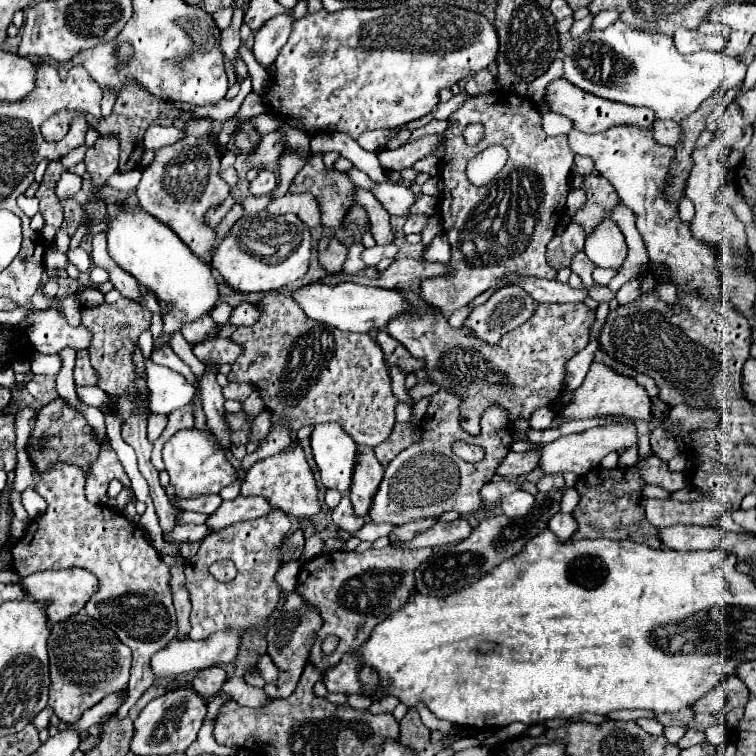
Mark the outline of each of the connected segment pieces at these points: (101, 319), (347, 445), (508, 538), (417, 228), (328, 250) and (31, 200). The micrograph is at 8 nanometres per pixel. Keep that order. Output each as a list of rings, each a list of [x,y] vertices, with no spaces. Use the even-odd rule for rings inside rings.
[[[121,297],[117,303],[111,303],[111,305],[103,303],[101,307],[95,307],[95,309],[85,307],[81,321],[93,333],[93,339],[91,339],[91,345],[87,351],[91,357],[91,365],[95,367],[95,371],[99,375],[99,387],[115,397],[119,417],[121,417],[121,421],[125,421],[127,415],[131,411],[135,411],[135,407],[141,399],[145,399],[145,405],[147,405],[145,373],[141,377],[137,377],[133,373],[131,353],[133,353],[133,347],[135,347],[139,333],[149,329],[151,311],[139,303],[133,303],[133,301]],[[135,393],[139,395],[137,399],[135,399]]]
[[[337,423],[317,425],[311,433],[311,449],[327,489],[347,493],[353,483],[357,463],[357,443]]]
[[[547,491],[535,495],[533,509],[523,517],[507,517],[507,515],[495,515],[483,519],[473,533],[455,545],[443,545],[435,547],[433,555],[417,569],[415,581],[417,581],[417,593],[421,595],[433,595],[433,597],[447,597],[457,591],[461,591],[467,585],[477,583],[483,575],[491,573],[495,567],[499,567],[503,561],[519,555],[537,533],[541,533],[549,519],[561,511],[561,491]]]
[[[418,214],[409,217],[403,227],[403,232],[405,235],[420,233],[426,225],[428,217],[429,216],[427,214]]]
[[[323,237],[319,241],[319,263],[329,271],[329,273],[341,273],[343,261],[347,257],[347,249],[343,243],[339,243],[333,237]]]
[[[19,195],[19,197],[17,197],[17,203],[19,203],[19,207],[27,213],[27,217],[33,217],[33,215],[39,211],[39,201],[37,201],[35,197]]]

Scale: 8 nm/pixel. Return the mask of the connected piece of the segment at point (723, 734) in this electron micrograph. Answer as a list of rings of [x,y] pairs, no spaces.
[[[715,725],[715,727],[705,729],[705,735],[707,735],[707,743],[711,743],[715,747],[725,745],[725,741],[727,741],[727,729],[723,725]]]

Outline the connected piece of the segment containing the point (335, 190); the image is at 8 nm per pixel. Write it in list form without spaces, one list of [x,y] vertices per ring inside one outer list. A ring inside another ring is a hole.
[[[313,153],[309,163],[299,171],[289,191],[293,193],[311,193],[321,203],[321,221],[331,231],[343,227],[343,221],[355,203],[357,185],[347,173],[325,171],[323,153]]]

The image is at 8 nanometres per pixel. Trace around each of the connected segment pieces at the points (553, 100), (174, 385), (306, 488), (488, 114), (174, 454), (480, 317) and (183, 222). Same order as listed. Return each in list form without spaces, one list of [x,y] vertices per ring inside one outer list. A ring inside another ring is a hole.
[[[557,79],[547,87],[545,93],[545,101],[549,103],[551,111],[561,113],[565,117],[569,117],[575,123],[575,129],[583,131],[583,133],[599,133],[617,125],[635,125],[635,127],[643,127],[643,129],[653,129],[653,121],[655,111],[643,109],[643,107],[629,107],[623,103],[609,103],[607,99],[599,99],[597,95],[585,95],[585,91],[573,87],[567,79]]]
[[[145,359],[147,387],[149,387],[149,409],[153,413],[169,415],[171,411],[185,407],[194,397],[195,387],[187,383],[183,375],[177,371],[155,365],[152,360]]]
[[[299,439],[295,441],[295,447],[291,451],[281,451],[273,457],[257,461],[253,465],[253,473],[249,471],[245,477],[245,483],[241,485],[241,495],[245,495],[245,497],[263,495],[273,503],[273,507],[285,511],[287,515],[295,515],[295,517],[303,517],[303,519],[311,519],[313,515],[317,515],[321,511],[321,505],[317,499],[317,483],[307,465]]]
[[[497,89],[467,99],[449,117],[449,129],[443,135],[423,135],[399,149],[383,149],[377,157],[381,167],[399,171],[403,167],[413,167],[417,159],[431,155],[441,139],[445,139],[445,157],[441,161],[441,223],[451,243],[451,259],[447,265],[453,271],[451,275],[421,281],[421,297],[425,303],[437,303],[437,307],[445,307],[445,311],[453,313],[471,303],[483,291],[497,289],[497,281],[507,273],[517,277],[555,279],[557,269],[547,265],[545,251],[555,235],[555,227],[565,211],[565,199],[571,189],[569,175],[575,153],[571,151],[567,137],[545,135],[541,113],[535,109],[531,99],[513,91]],[[467,123],[481,123],[485,127],[485,137],[477,145],[465,143],[463,131]],[[489,145],[503,145],[509,151],[509,161],[495,181],[483,187],[469,185],[465,167],[473,155]],[[463,251],[475,255],[475,263],[467,261]]]
[[[181,429],[163,447],[165,471],[171,477],[177,497],[195,499],[203,495],[219,495],[219,491],[237,481],[235,467],[225,457],[225,451],[217,445],[215,435],[209,429]]]
[[[503,287],[495,295],[475,307],[465,321],[487,343],[497,343],[507,331],[521,327],[535,311],[537,301],[521,287]]]
[[[199,119],[187,125],[185,141],[155,151],[153,163],[143,169],[141,183],[137,185],[141,207],[177,233],[179,239],[209,265],[215,253],[215,231],[205,223],[205,213],[211,207],[221,205],[231,191],[231,187],[219,177],[219,161],[219,151],[211,141],[211,123]]]

